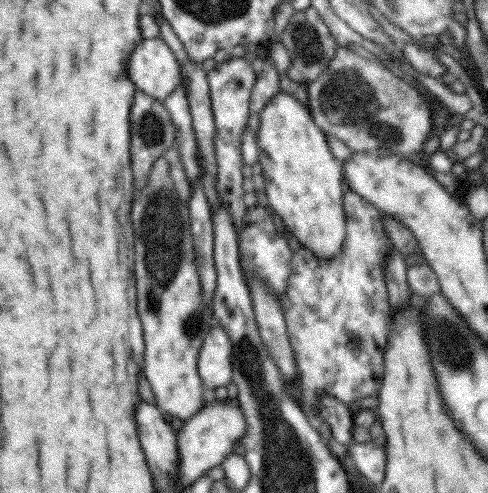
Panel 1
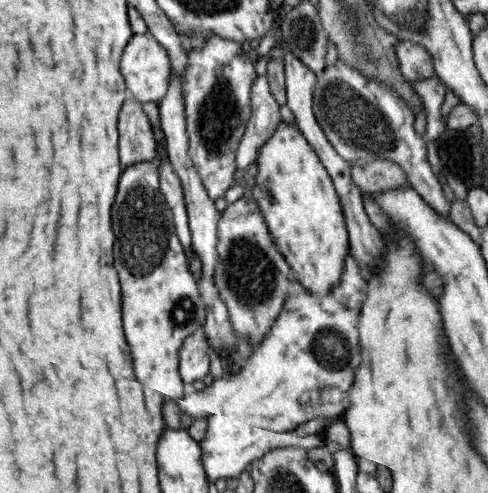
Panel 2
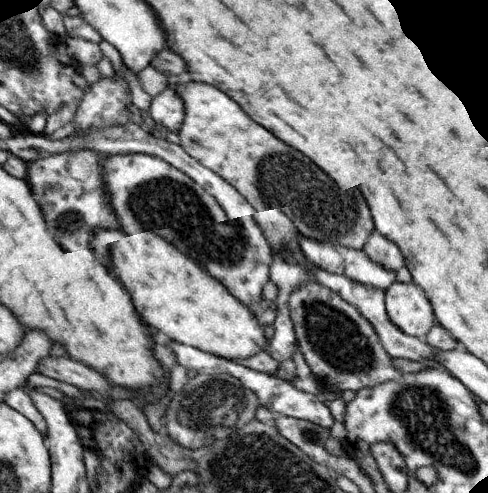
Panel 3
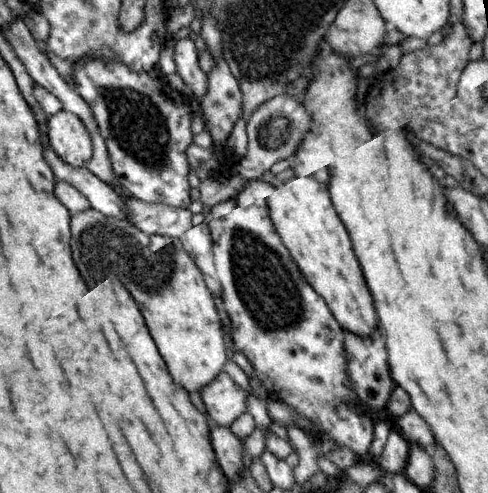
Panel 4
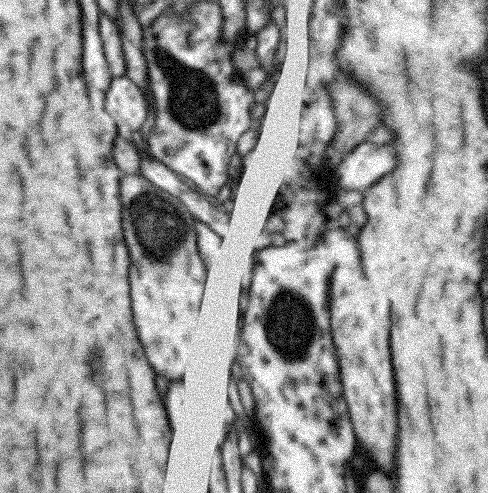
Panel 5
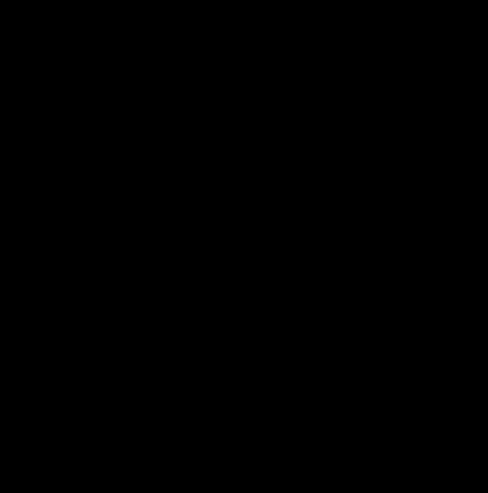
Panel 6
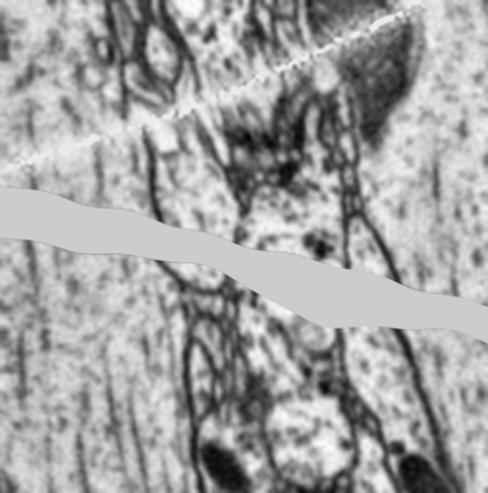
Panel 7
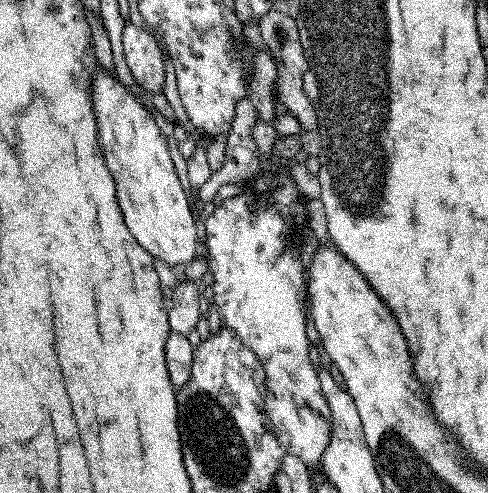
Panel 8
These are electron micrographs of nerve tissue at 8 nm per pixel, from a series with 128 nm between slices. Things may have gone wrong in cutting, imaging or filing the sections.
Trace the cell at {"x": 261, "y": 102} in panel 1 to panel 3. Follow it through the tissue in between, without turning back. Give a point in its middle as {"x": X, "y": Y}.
{"x": 287, "y": 276}

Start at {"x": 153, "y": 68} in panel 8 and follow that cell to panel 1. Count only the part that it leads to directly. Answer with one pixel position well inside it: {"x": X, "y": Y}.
{"x": 155, "y": 71}

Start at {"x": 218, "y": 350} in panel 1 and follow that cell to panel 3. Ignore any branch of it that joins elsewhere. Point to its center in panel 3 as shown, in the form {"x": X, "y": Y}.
{"x": 166, "y": 107}

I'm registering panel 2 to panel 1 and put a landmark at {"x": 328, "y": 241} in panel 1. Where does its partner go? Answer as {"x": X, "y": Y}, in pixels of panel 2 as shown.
{"x": 316, "y": 248}

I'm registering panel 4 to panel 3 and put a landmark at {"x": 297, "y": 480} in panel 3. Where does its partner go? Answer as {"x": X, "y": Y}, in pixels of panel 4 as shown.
{"x": 230, "y": 11}

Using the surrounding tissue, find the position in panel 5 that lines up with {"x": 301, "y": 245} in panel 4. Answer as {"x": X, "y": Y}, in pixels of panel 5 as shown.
{"x": 336, "y": 304}

